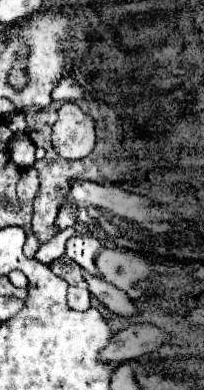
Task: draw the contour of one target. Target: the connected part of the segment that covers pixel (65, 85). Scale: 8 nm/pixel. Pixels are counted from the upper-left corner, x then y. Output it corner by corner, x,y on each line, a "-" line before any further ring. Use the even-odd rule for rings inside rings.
64,77
58,87
54,89
54,93
58,93
58,101
60,99
68,99
68,101
78,101
78,99
86,99
86,91
84,87
72,79
72,77

